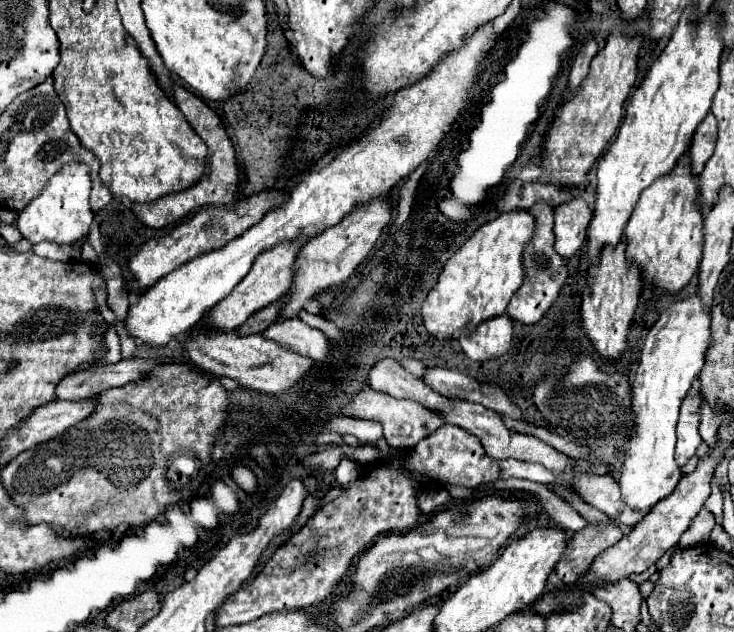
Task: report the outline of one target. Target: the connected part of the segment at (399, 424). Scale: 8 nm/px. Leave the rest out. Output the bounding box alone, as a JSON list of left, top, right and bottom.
[342,385,444,451]

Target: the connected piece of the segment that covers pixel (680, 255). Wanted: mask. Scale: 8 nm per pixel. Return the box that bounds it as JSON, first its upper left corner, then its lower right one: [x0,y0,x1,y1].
[626,151,704,293]

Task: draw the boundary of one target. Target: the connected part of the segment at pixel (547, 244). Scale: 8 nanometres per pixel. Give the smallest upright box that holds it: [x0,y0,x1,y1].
[506,201,568,325]

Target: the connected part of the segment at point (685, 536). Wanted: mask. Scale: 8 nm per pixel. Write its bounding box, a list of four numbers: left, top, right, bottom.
[678,507,716,549]

